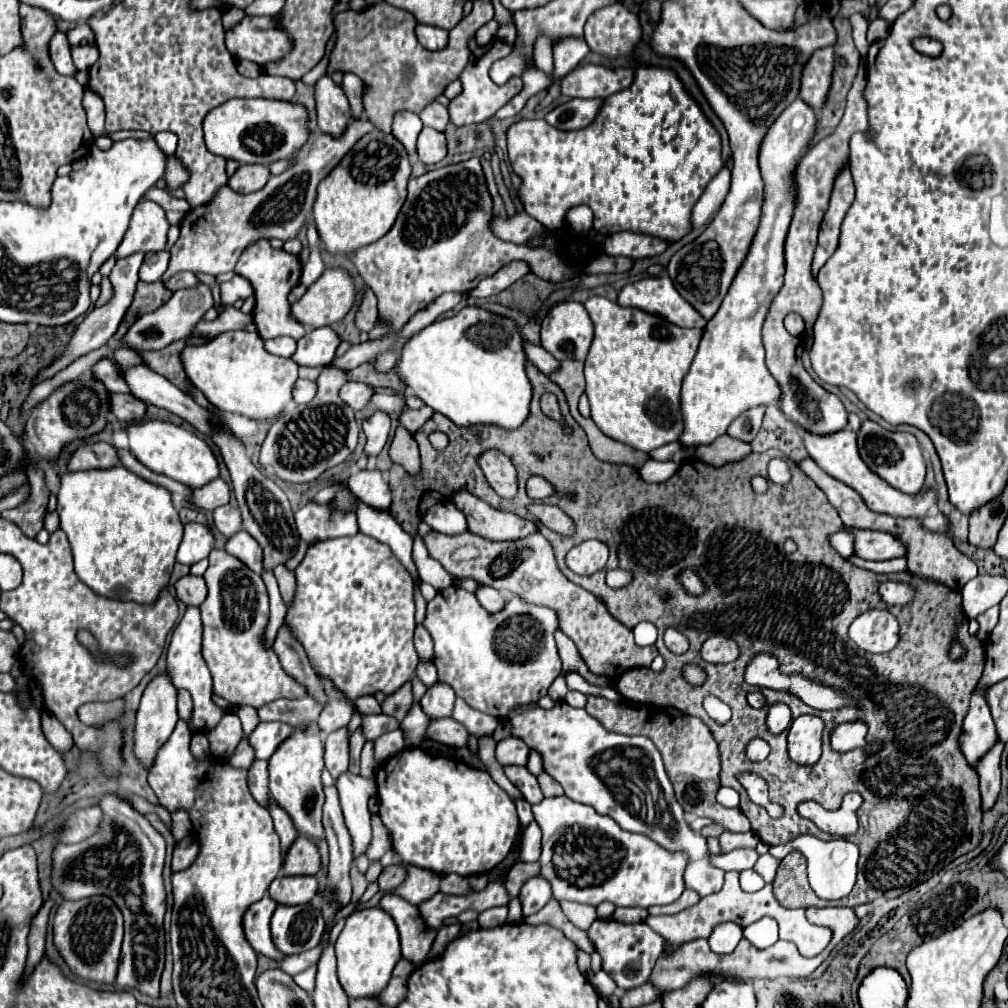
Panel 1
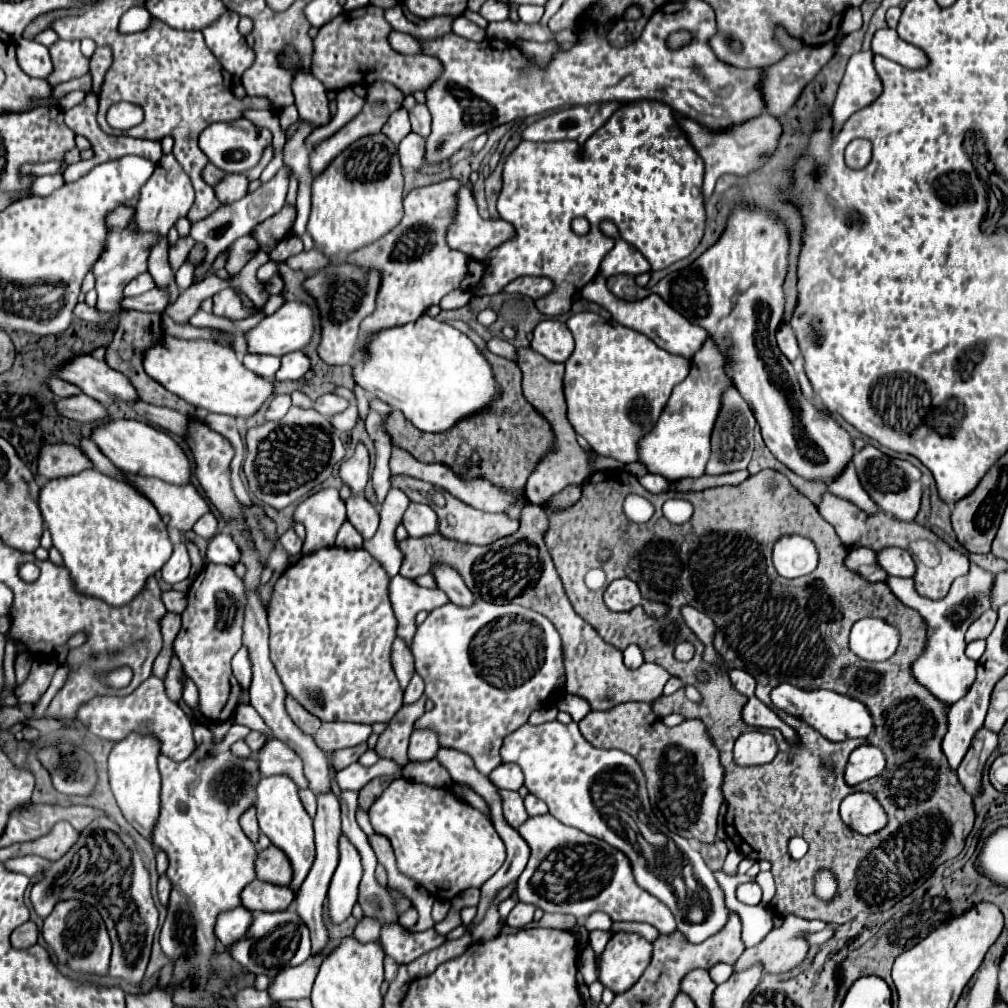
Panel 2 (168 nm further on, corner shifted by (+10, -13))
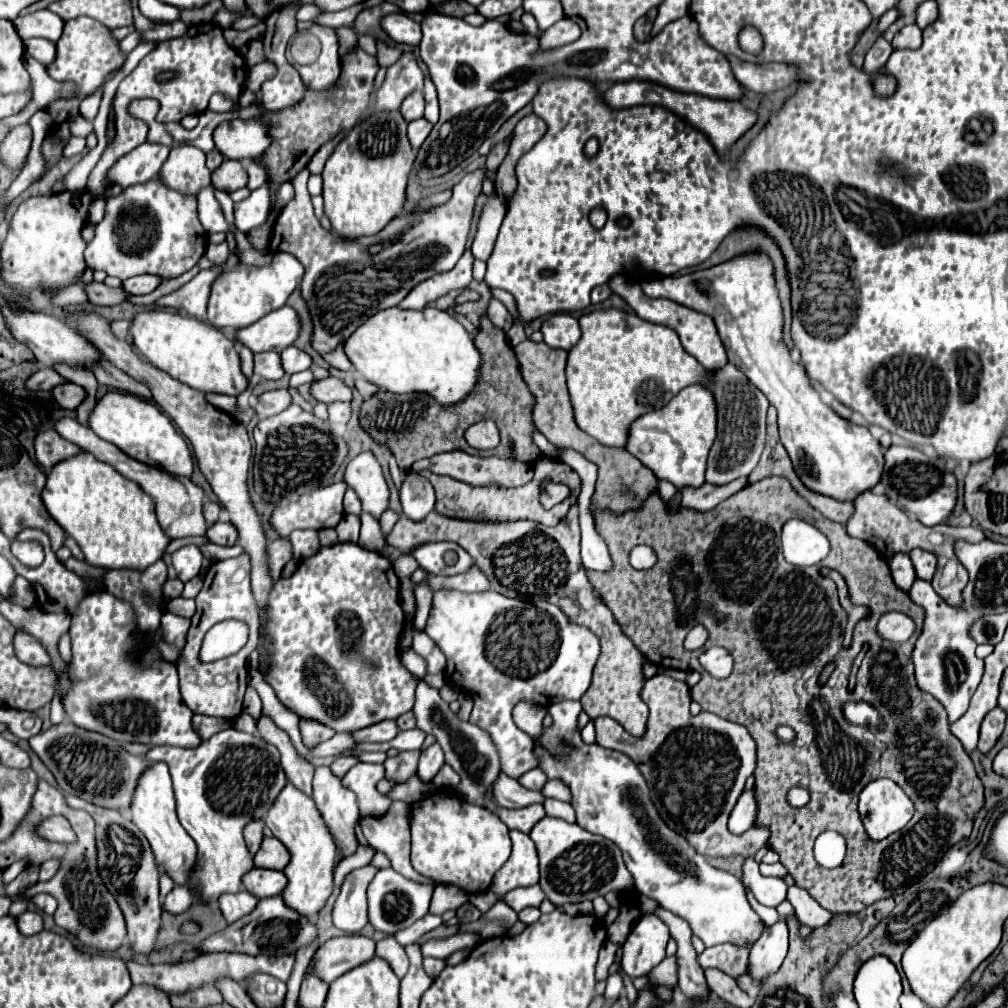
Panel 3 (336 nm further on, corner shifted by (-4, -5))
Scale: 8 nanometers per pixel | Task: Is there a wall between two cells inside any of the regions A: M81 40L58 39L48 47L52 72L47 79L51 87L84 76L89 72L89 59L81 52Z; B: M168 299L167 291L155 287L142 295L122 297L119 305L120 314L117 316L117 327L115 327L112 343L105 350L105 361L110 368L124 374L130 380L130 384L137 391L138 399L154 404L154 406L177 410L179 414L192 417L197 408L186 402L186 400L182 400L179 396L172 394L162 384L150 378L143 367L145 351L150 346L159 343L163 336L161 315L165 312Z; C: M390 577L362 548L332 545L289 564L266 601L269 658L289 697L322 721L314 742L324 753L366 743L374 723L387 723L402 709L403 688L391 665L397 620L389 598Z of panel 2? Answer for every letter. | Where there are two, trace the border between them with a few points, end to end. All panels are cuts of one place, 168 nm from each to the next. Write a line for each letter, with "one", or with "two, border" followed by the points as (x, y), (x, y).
A: one
B: two, border (120, 311), (123, 309), (136, 309), (160, 315)
C: two, border (322, 723), (324, 721), (354, 721), (371, 725)

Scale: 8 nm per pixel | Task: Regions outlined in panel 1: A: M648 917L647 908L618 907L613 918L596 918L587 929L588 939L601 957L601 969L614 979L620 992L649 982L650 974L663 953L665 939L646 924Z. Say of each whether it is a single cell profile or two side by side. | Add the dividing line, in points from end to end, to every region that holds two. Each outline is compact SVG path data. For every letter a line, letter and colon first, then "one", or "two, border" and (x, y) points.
A: two, border (614, 917), (616, 920), (626, 923), (645, 922)

